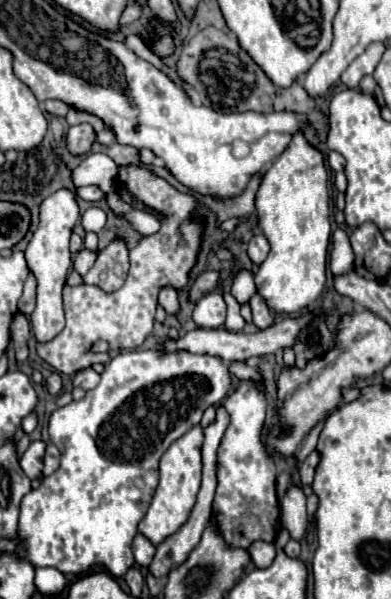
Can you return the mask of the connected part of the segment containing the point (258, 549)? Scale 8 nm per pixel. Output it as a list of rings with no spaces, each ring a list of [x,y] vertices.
[[[255,541],[247,547],[247,553],[257,569],[265,569],[275,559],[275,545],[265,543],[265,541]]]

